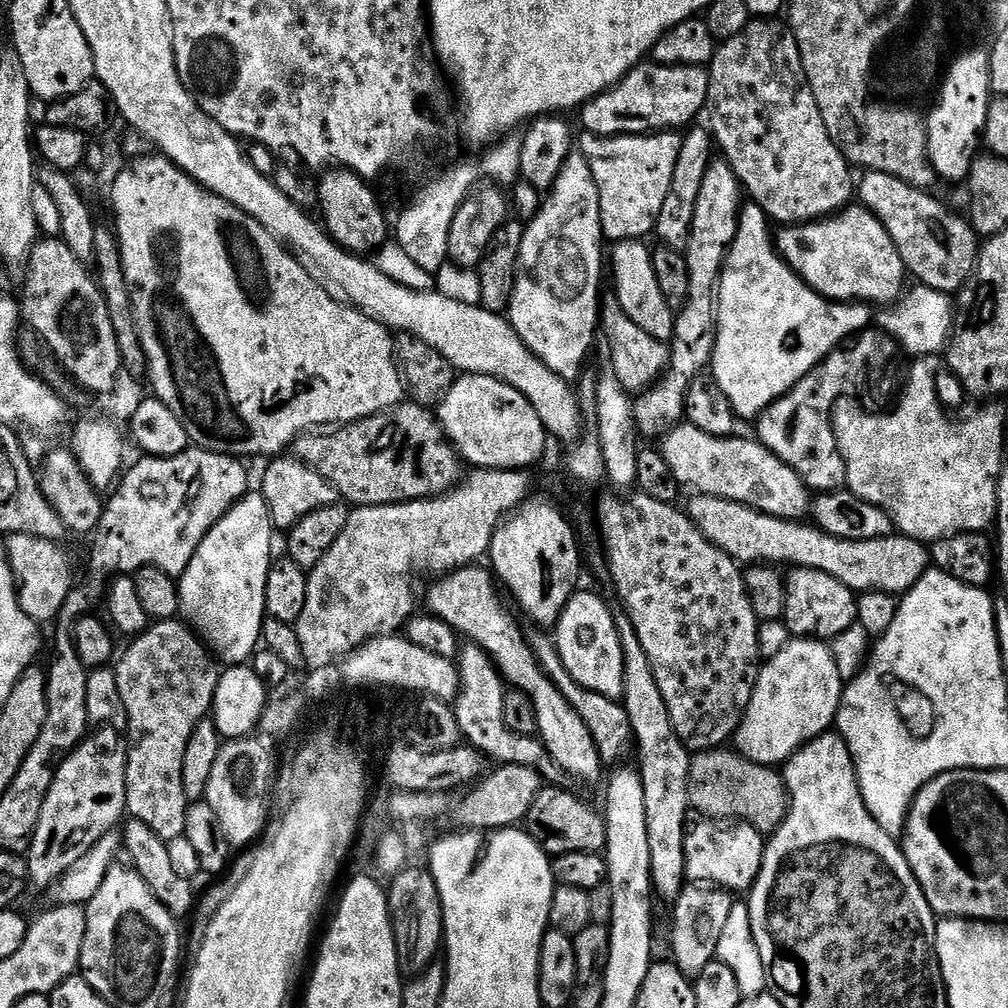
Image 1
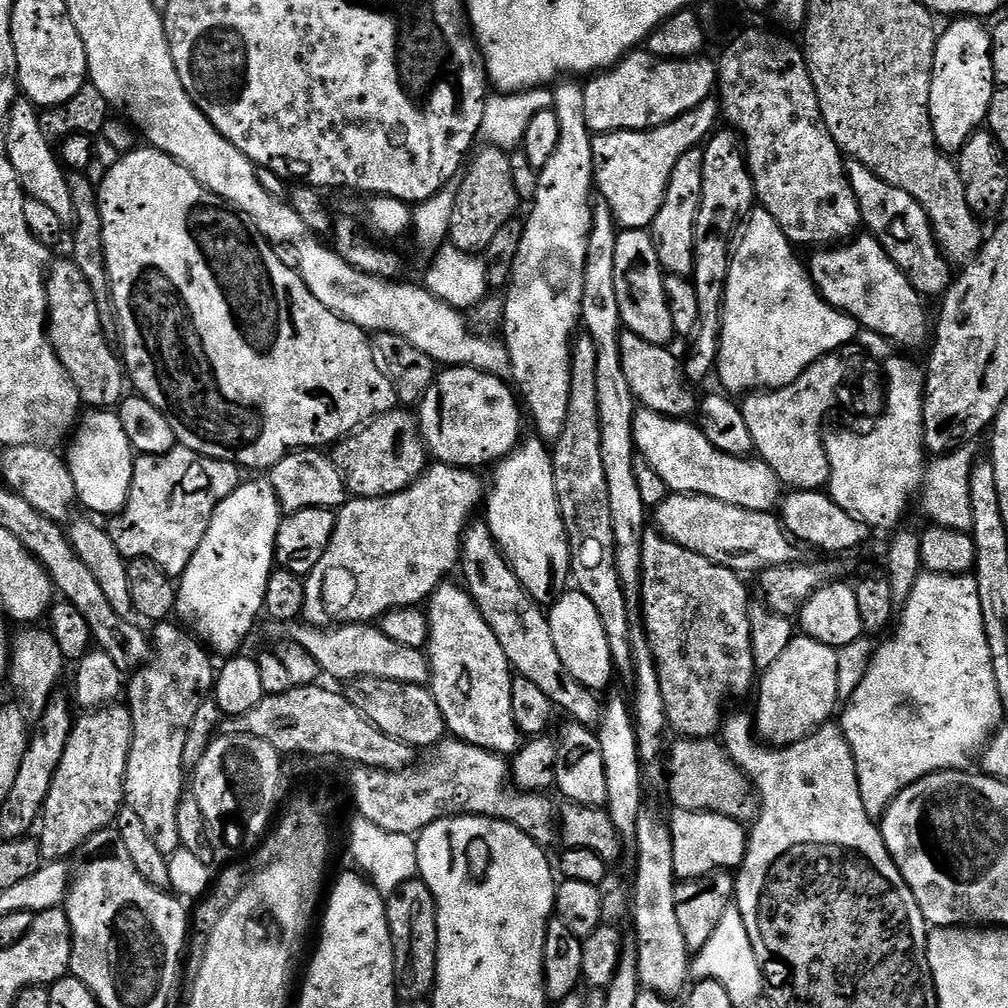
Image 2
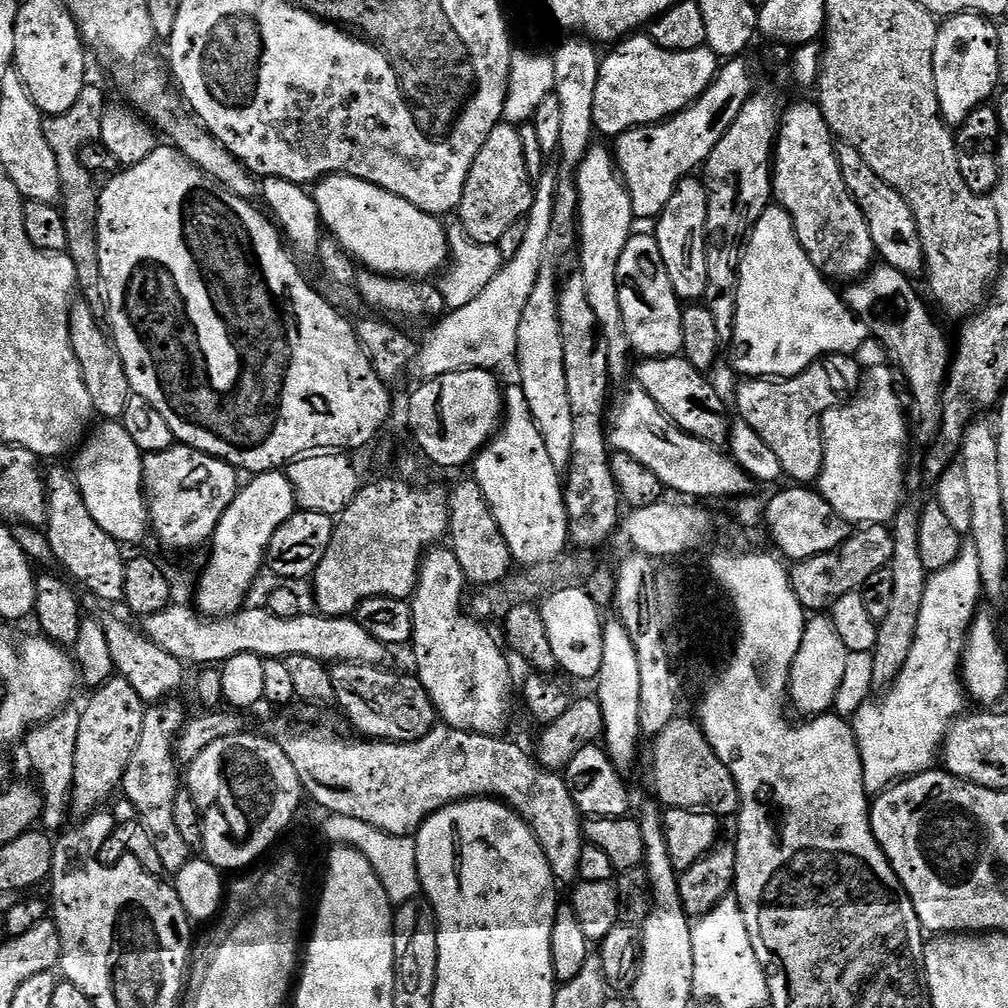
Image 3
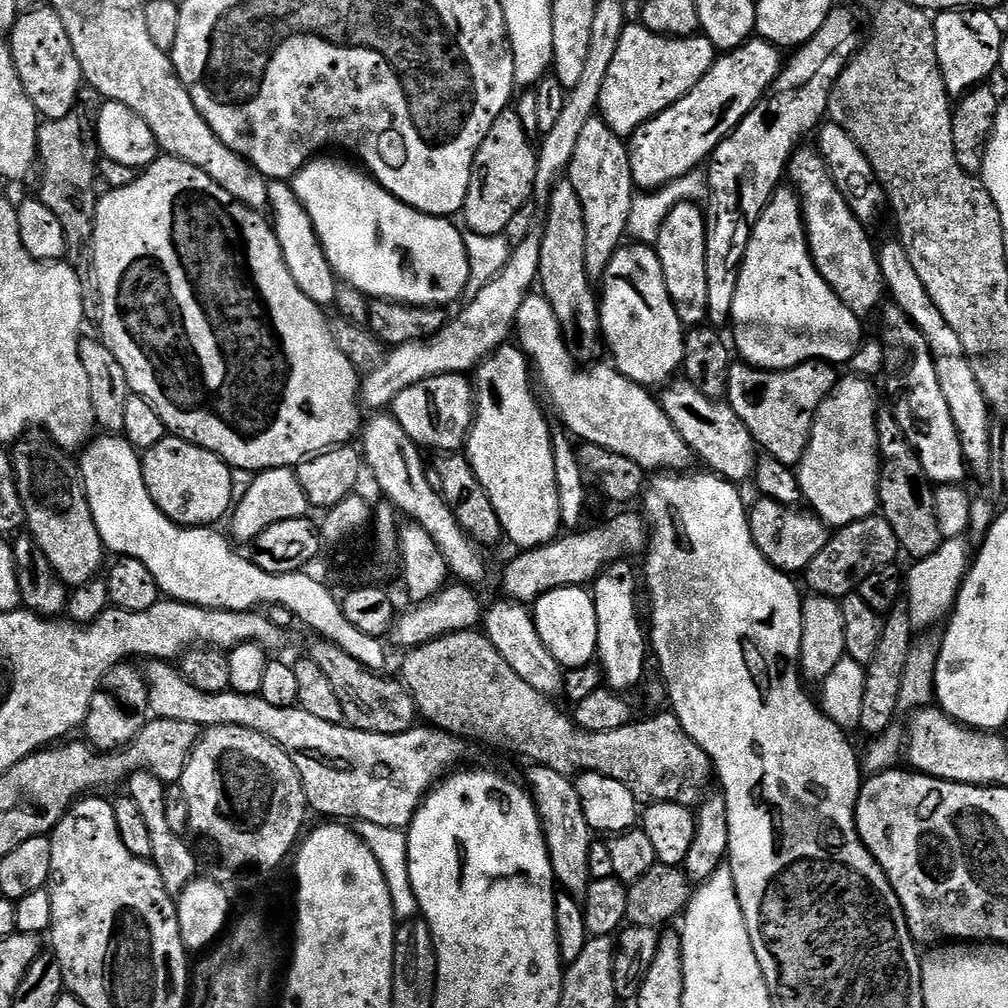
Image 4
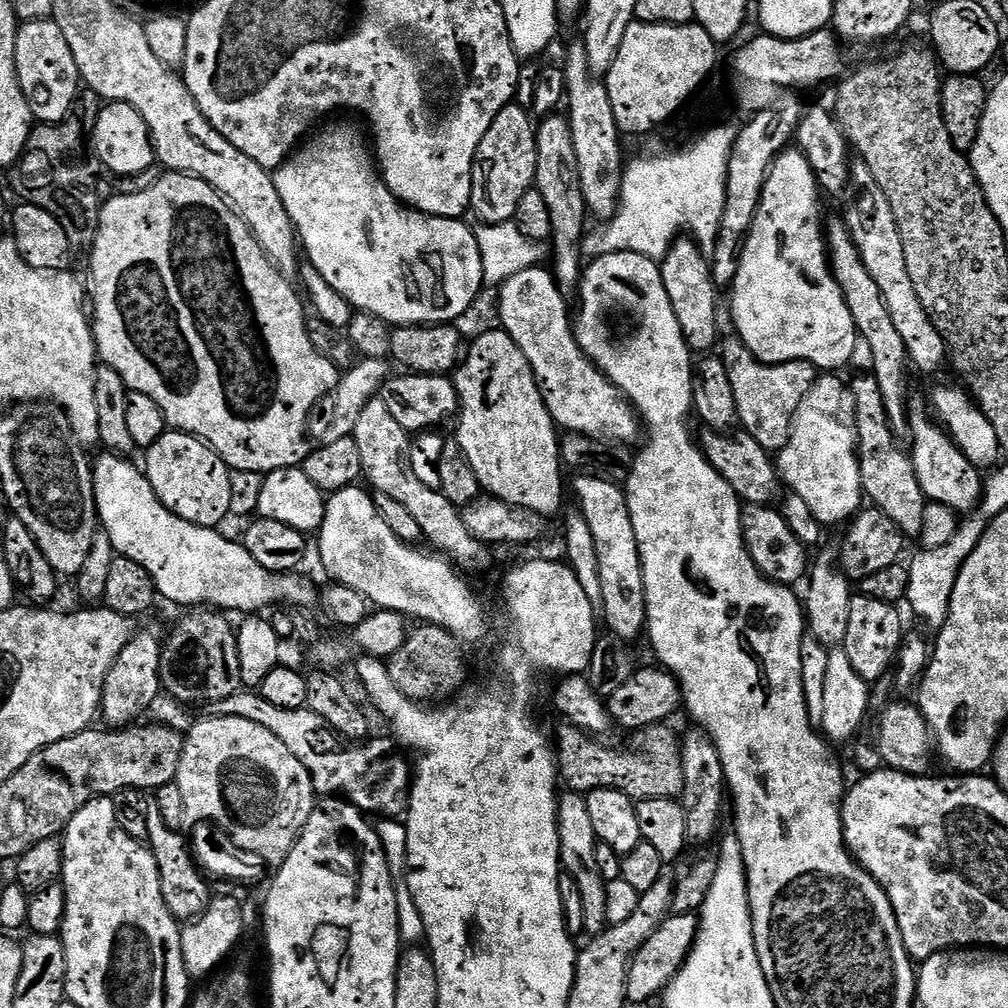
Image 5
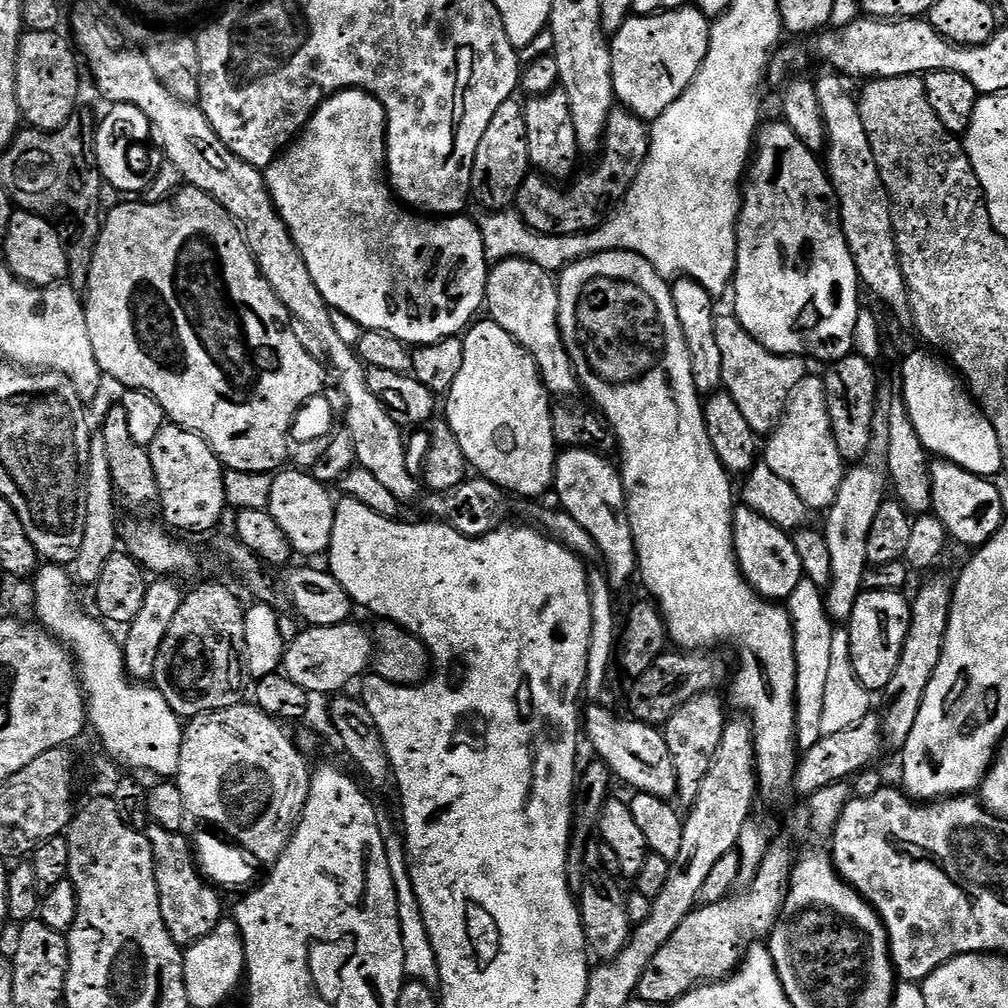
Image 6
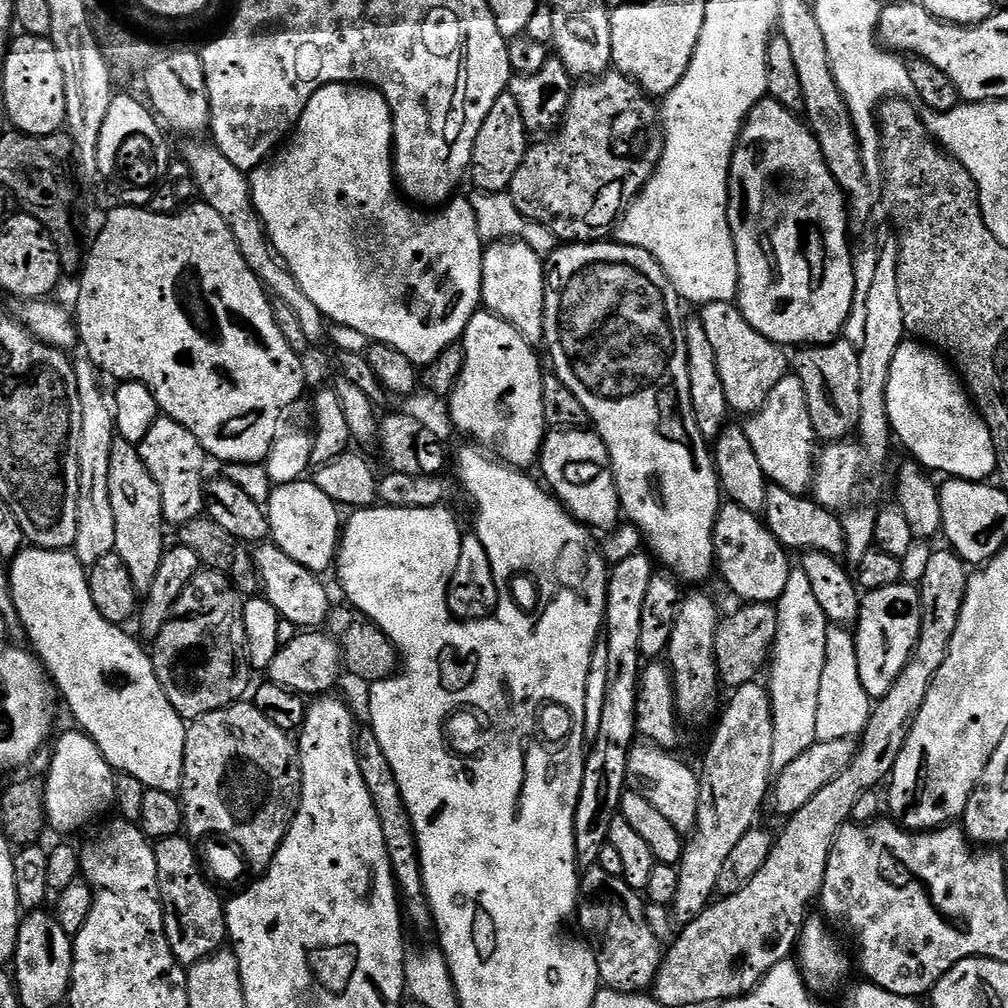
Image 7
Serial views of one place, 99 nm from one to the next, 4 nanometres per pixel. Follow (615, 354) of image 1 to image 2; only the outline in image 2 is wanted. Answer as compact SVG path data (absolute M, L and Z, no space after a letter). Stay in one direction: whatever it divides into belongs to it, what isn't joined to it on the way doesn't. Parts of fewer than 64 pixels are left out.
M624 330L620 334L622 346L622 370L626 373L626 382L630 382L630 390L634 398L647 411L658 412L662 416L688 418L697 411L698 396L688 387L689 381L684 375L681 357L676 357L671 347L646 342L638 334Z

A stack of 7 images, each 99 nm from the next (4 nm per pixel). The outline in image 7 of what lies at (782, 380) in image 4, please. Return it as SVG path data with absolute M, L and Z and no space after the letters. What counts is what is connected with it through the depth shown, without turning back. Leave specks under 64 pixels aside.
M709 300L699 309L698 323L706 330L706 339L714 349L718 362L718 374L722 378L722 390L726 390L726 402L733 413L759 412L766 398L790 372L790 356L785 349L767 340L746 322L739 307L727 300Z

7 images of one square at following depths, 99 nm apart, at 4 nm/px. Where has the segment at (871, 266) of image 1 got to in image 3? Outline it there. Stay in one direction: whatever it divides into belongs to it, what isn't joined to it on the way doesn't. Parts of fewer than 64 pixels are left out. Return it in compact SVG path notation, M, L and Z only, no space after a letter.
M883 262L868 269L859 280L843 289L842 299L857 316L866 318L870 336L887 352L891 367L908 383L912 408L907 409L910 436L923 446L940 435L940 419L944 413L944 385L950 376L950 344L944 341L938 325L932 321L926 305L920 301L911 279L894 266Z

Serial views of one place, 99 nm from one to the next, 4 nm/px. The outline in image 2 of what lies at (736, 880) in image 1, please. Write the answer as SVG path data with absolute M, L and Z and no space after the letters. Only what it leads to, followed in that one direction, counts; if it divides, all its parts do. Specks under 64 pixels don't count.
M675 809L668 820L672 831L672 849L674 850L674 874L677 881L693 880L699 876L709 876L711 872L739 869L744 862L748 849L749 829L726 814L713 812L691 812Z

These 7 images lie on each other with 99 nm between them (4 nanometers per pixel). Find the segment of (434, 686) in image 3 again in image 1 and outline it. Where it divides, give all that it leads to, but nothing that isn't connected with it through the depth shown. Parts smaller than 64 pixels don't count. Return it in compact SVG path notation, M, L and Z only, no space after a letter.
M468 642L461 647L458 653L458 669L460 671L460 693L456 695L454 709L461 737L471 747L483 752L489 761L496 760L497 765L530 766L535 768L545 781L559 781L556 779L561 779L560 768L548 757L543 742L536 736L514 734L506 726L502 718L502 698L506 685L491 658L477 644Z

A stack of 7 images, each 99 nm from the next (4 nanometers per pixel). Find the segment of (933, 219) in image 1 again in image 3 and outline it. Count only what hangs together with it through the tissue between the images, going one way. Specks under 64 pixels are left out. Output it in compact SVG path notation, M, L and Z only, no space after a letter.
M841 143L836 157L842 170L842 178L866 218L870 238L874 238L877 257L883 263L894 266L909 278L916 278L919 272L921 275L925 271L924 252L920 249L918 226L906 198L902 198L902 194L898 194L898 190L894 190L886 182L882 182L882 178L878 178L878 174L874 174L874 170L870 170L870 166L866 166L862 154L858 154L858 150L854 150L854 146Z

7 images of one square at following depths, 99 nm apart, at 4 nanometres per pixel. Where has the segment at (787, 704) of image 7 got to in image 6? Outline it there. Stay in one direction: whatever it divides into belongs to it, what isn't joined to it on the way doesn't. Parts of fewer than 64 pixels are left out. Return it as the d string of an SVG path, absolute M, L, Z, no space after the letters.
M807 578L798 582L786 601L792 620L793 662L796 664L796 742L801 749L814 746L822 736L822 702L826 698L826 677L830 674L830 642L833 621L824 607L821 585Z

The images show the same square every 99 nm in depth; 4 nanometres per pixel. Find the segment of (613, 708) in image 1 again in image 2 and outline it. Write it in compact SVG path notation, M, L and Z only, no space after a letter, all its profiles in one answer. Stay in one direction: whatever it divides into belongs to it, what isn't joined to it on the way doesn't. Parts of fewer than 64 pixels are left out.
M469 523L468 529L464 531L464 540L460 543L459 567L462 572L464 568L463 587L467 588L468 593L471 594L482 618L486 618L490 630L494 630L494 638L498 638L502 650L506 650L506 658L512 664L513 673L522 678L530 678L530 682L539 686L545 692L546 698L550 698L553 709L560 711L561 708L575 723L585 724L586 727L595 729L604 714L602 700L596 697L599 695L593 689L582 686L582 682L578 682L578 678L574 678L574 674L566 670L562 658L558 655L558 646L554 646L554 634L550 630L548 612L526 591L522 582L518 582L518 574L514 574L514 570L508 565L508 559L500 553L498 542L492 537L487 523L476 523Z

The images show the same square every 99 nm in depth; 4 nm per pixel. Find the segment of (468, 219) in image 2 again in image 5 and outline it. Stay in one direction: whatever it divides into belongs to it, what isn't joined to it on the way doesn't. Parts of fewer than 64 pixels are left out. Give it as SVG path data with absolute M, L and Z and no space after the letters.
M513 102L490 122L472 163L471 211L485 224L507 224L522 202L522 194L533 191L536 183L536 130L529 109Z

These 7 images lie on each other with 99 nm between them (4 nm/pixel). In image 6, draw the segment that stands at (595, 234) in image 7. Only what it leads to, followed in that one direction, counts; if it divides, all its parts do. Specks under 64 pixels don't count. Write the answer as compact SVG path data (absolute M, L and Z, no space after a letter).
M627 110L612 111L606 122L602 155L599 157L601 160L593 166L592 172L584 172L580 177L577 175L571 181L572 188L557 186L539 174L525 176L522 186L516 191L515 211L529 227L544 236L573 236L579 232L593 232L604 223L610 209L619 205L632 187L640 167L644 165L644 159L648 157L649 139L650 128L645 121Z

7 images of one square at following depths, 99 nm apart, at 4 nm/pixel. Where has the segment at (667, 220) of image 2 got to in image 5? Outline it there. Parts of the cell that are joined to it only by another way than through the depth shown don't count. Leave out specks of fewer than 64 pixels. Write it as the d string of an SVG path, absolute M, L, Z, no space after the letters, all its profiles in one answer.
M678 238L668 248L660 264L662 282L666 286L666 294L670 294L670 306L674 306L674 318L678 318L678 326L684 332L684 341L689 349L696 354L708 354L716 344L716 335L720 328L716 325L716 295L718 289L712 280L712 266L709 257L700 249L699 244L691 238Z

